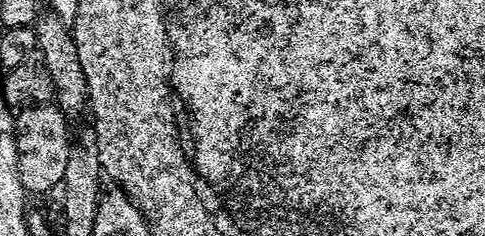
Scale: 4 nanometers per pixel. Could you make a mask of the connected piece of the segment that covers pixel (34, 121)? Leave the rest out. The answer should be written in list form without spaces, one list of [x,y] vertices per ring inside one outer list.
[[[54,103],[31,105],[17,114],[18,170],[20,183],[25,187],[27,194],[50,193],[62,185],[72,148],[66,124],[68,124],[66,114]]]

